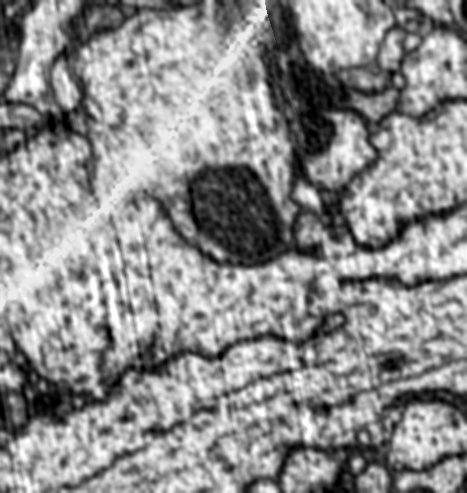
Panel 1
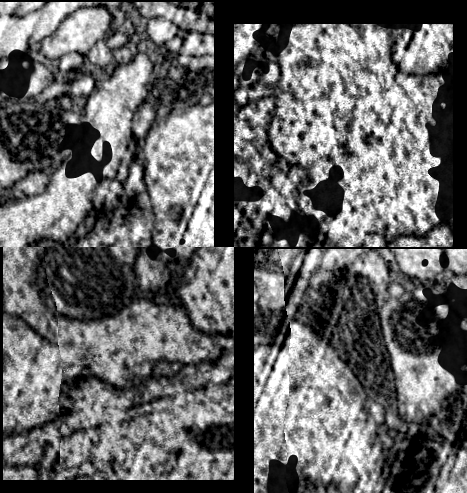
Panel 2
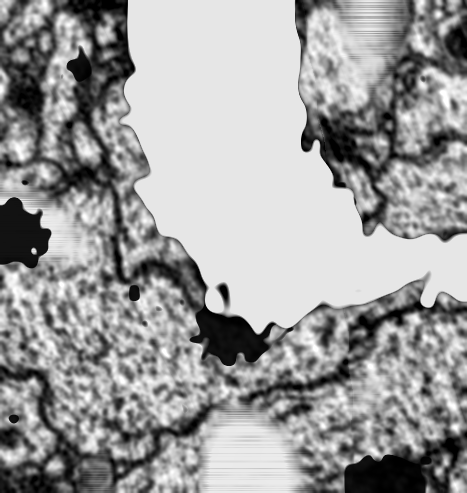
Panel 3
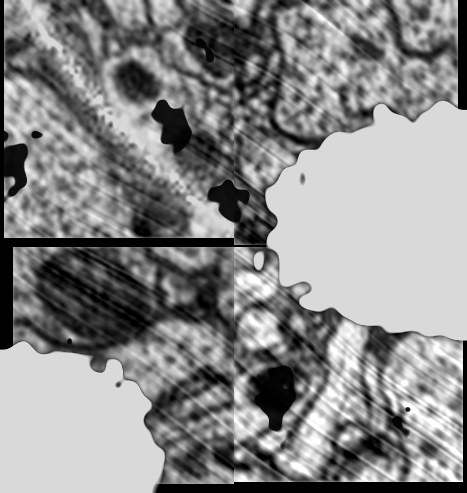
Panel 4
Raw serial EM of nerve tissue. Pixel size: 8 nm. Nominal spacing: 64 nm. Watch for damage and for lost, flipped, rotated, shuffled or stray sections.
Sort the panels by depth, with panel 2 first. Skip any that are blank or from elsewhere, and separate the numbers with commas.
2, 4, 1, 3

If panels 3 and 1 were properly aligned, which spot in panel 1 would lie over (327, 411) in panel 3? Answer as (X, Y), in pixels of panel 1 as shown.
(306, 363)

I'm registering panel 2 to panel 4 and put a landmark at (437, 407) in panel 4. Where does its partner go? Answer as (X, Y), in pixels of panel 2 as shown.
(197, 175)

